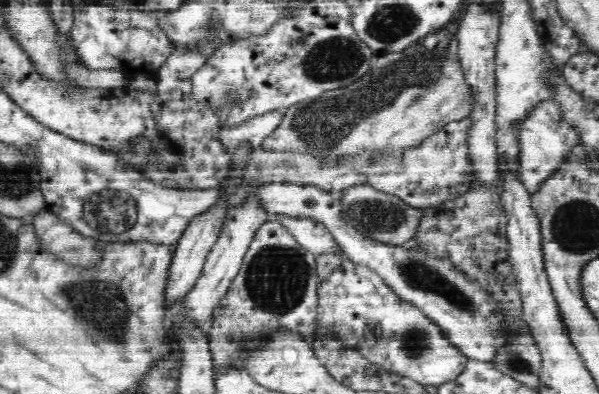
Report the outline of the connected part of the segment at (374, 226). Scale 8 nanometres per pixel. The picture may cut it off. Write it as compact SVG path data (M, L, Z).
M372 187L350 188L338 195L346 223L353 225L364 237L390 246L407 246L418 239L421 219L425 218L425 208L414 207L396 195L380 192Z

